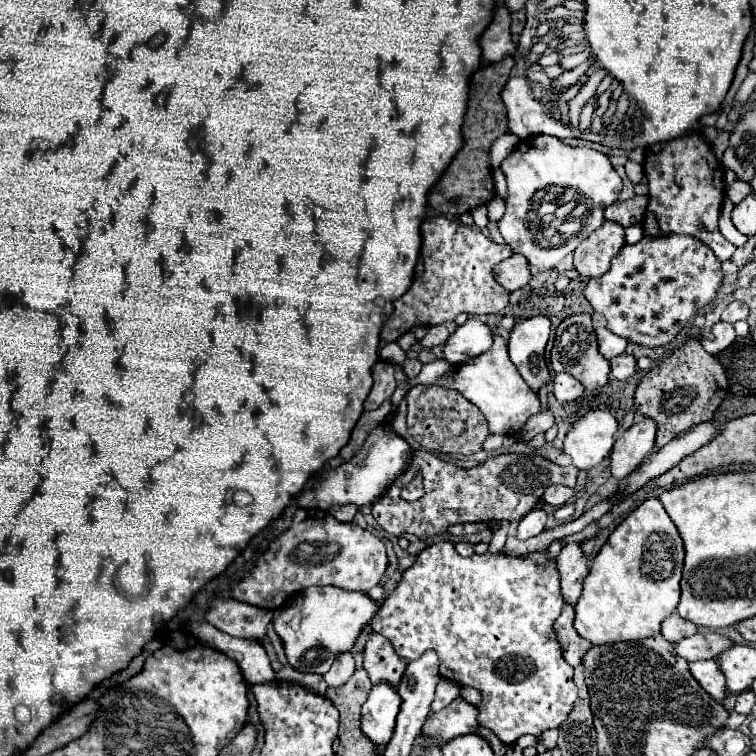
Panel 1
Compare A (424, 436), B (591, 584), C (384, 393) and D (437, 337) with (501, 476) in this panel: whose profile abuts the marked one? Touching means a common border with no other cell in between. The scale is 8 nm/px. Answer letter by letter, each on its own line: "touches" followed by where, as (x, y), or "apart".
A: touches (431, 452)
B: apart
C: apart
D: apart

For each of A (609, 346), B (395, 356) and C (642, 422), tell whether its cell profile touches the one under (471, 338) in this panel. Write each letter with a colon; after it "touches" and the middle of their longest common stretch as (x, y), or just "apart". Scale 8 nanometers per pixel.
A: apart
B: apart
C: apart

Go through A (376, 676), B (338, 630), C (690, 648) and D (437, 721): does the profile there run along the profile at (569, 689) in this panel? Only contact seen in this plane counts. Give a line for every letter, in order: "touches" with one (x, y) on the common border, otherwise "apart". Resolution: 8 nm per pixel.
A: touches (391, 644)
B: touches (372, 616)
C: apart
D: touches (476, 715)

